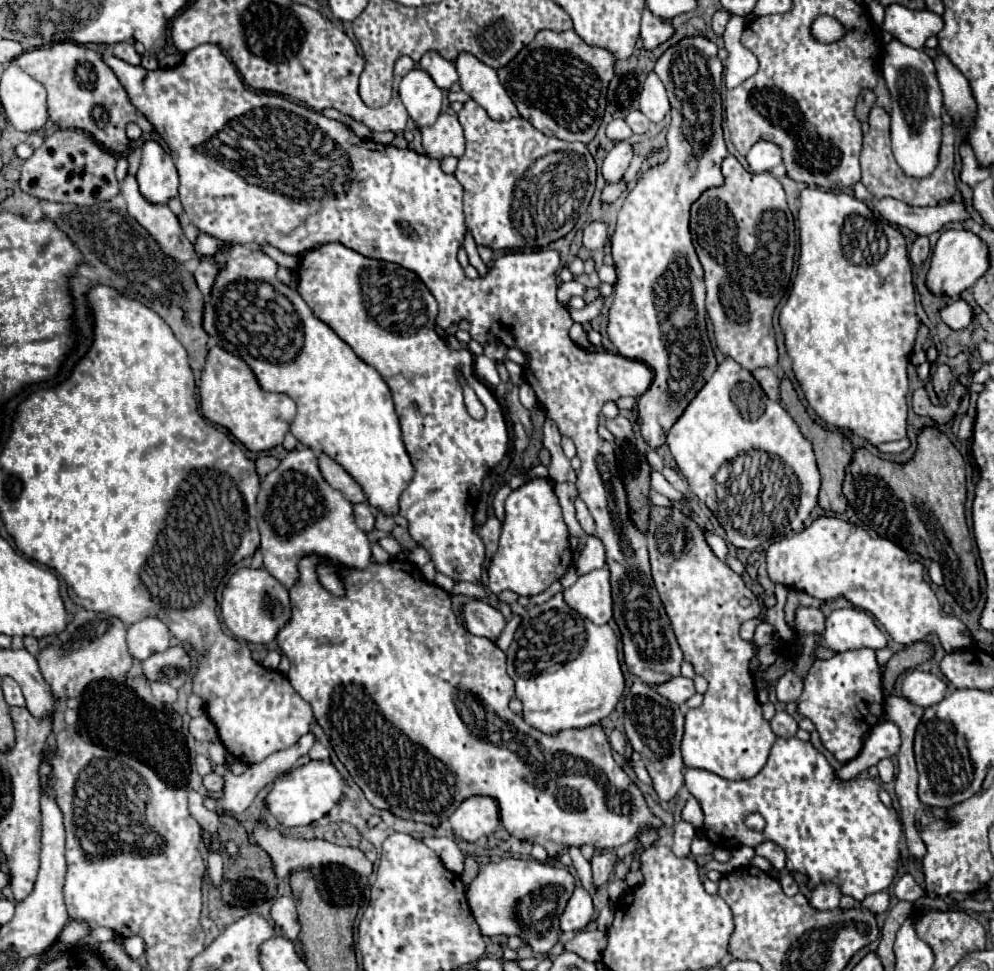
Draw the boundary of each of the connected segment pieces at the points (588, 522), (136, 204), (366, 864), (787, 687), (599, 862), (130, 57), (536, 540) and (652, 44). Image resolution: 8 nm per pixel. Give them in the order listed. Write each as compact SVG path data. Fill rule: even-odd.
M577 499L577 501L575 501L575 509L577 509L577 519L579 519L583 531L585 531L587 535L595 535L595 523L593 523L593 519L591 519L591 515L589 515L587 505L585 505L581 499Z
M127 175L121 183L121 195L127 201L127 211L133 219L137 219L151 237L155 237L155 241L159 243L159 247L173 259L185 263L189 259L203 259L203 255L199 255L193 249L193 243L185 237L179 219L173 215L173 211L167 205L155 205L155 203L147 203L147 199L143 199L139 187L137 187L137 179L135 175Z
M259 825L255 829L255 839L269 853L269 857L275 865L277 877L285 877L287 873L297 871L297 869L311 869L311 867L321 867L321 865L329 865L329 863L345 865L345 867L349 867L351 871L355 871L357 875L363 875L363 877L371 875L371 871L373 871L373 863L363 855L363 851L353 849L353 847L339 847L335 843L321 841L321 839L311 839L311 841L289 839L289 837L283 837L281 833L277 833L273 829L265 829L263 825Z
M787 671L779 681L777 681L777 699L781 703L797 703L799 695L803 691L803 679L797 677L793 671Z
M595 853L591 859L591 867L593 867L593 883L599 887L601 883L607 883L613 869L617 863L617 855L615 853Z
M117 43L113 47L113 55L123 59L129 65L139 65L141 63L141 57L137 55L137 51L135 51L135 47L131 43Z
M547 477L531 479L515 489L505 501L505 521L499 549L489 565L489 589L501 593L505 589L517 595L543 593L551 583L559 581L571 565L569 531L561 517L559 499Z
M649 9L643 11L643 19L641 19L641 41L645 49L655 49L661 43L669 41L675 35L675 27L659 17L653 17L649 13Z

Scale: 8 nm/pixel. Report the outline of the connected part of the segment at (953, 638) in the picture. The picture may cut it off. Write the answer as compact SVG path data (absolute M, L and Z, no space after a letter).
M817 517L809 529L803 529L801 533L795 533L791 537L783 537L781 541L775 541L765 551L765 563L771 583L781 583L789 589L805 591L817 599L835 599L845 597L855 607L861 607L887 629L887 633L901 645L911 645L917 641L923 641L929 633L935 633L947 653L973 647L973 641L965 635L961 635L967 627L959 619L945 619L941 615L941 605L931 589L931 585L923 579L925 571L919 563L911 563L909 555L897 547L895 543L887 539L871 539L867 531L853 523L845 523L839 517Z

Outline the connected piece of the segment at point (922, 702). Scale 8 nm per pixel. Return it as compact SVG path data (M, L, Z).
M911 671L903 679L901 697L917 707L931 707L947 695L947 683L941 677L931 675L929 671Z

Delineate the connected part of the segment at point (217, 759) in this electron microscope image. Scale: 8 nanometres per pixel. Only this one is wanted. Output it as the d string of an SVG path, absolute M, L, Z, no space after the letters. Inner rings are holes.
M218 741L215 743L210 743L208 752L210 753L211 762L215 765L222 765L225 762L226 749L224 745ZM211 745L211 748L210 748Z

